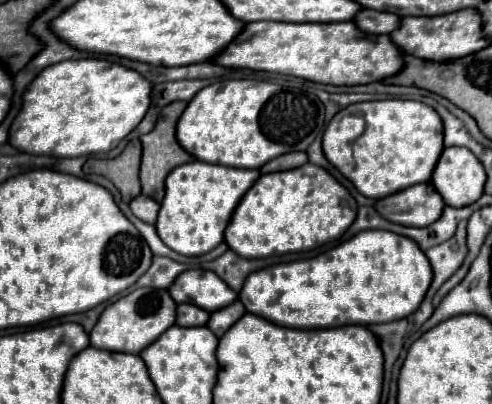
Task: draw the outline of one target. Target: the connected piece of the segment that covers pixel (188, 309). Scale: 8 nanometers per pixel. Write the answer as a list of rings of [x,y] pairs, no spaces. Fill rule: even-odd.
[[[177,305],[177,325],[181,327],[199,327],[207,323],[209,313],[205,309],[199,309],[197,305]]]

